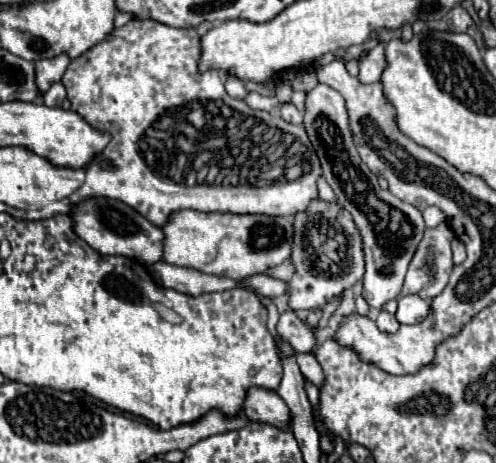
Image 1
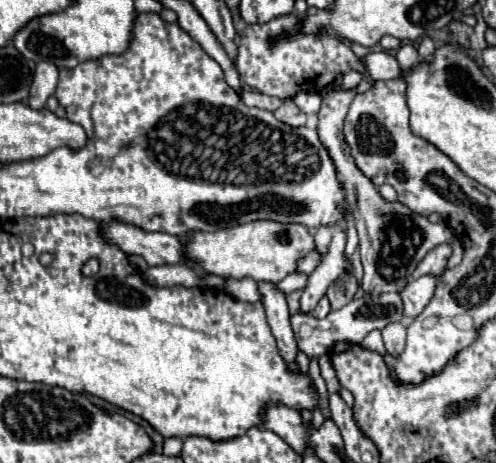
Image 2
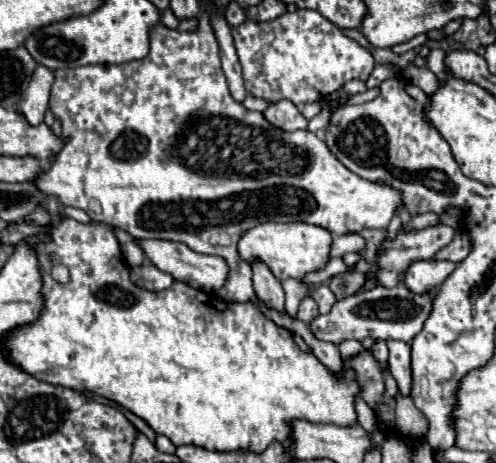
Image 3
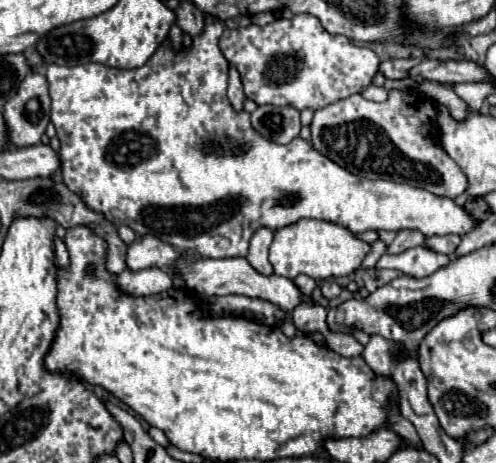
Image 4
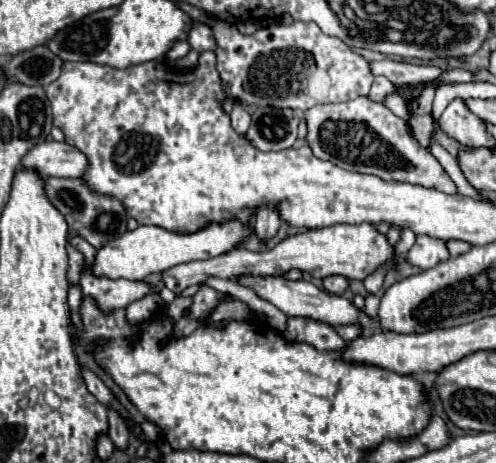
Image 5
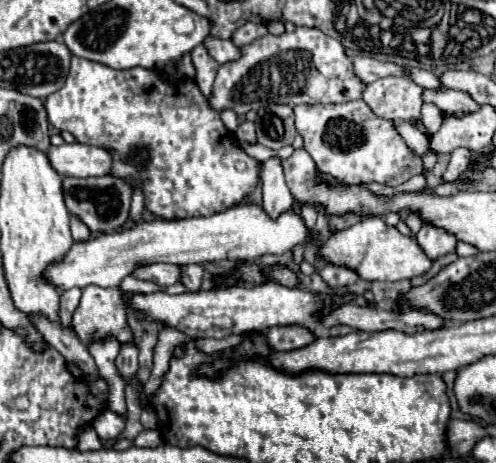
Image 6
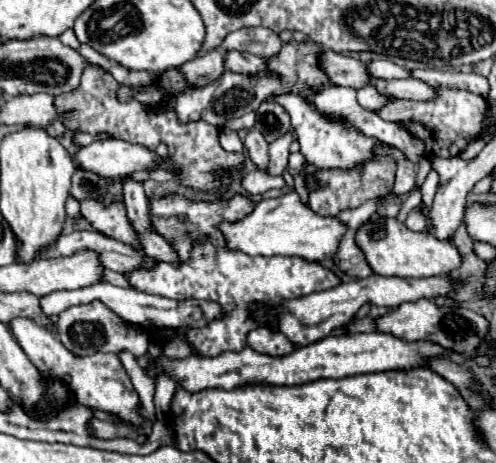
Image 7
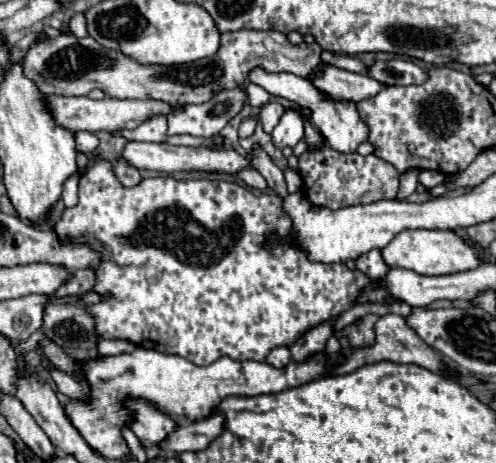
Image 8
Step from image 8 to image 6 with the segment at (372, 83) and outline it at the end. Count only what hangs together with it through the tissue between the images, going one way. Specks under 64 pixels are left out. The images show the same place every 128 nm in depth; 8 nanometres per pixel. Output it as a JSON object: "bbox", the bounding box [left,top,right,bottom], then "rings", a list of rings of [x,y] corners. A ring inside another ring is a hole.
{"bbox":[422,86,480,114],"rings":[[[444,86],[436,88],[436,90],[424,90],[422,92],[422,100],[426,104],[434,104],[438,106],[444,114],[452,114],[452,112],[476,112],[480,106],[464,92],[456,92],[456,90],[448,90]]]}

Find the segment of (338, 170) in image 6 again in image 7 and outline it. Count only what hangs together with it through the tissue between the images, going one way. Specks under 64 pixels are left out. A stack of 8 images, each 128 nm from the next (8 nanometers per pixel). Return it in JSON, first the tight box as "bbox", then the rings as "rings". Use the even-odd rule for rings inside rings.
{"bbox":[268,96,378,168],"rings":[[[270,96],[268,102],[276,102],[290,112],[292,128],[296,132],[296,140],[300,142],[300,154],[318,168],[354,168],[358,162],[374,158],[372,148],[378,142],[376,138],[368,138],[352,130],[342,122],[328,120],[320,116],[310,102],[304,102],[302,96]]]}

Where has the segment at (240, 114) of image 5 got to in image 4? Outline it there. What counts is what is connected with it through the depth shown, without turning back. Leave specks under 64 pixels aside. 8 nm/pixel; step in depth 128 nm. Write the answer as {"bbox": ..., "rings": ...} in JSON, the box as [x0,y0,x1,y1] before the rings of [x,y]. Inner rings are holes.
{"bbox":[228,68,246,112],"rings":[[[230,68],[228,100],[230,100],[230,104],[232,104],[232,108],[234,108],[236,112],[240,112],[240,110],[242,110],[242,106],[244,106],[244,100],[246,100],[244,92],[242,92],[242,82],[240,82],[240,76],[238,76],[238,72],[236,72],[234,68]]]}

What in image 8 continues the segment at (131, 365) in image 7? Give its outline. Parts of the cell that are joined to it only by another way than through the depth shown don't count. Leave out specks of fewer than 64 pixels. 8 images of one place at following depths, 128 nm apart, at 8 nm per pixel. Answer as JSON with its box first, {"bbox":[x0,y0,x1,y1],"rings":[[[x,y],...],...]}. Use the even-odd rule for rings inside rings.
{"bbox":[98,340,136,354],"rings":[[[100,340],[98,342],[98,352],[100,354],[122,354],[122,352],[132,352],[132,348],[136,348],[132,342],[128,340]]]}

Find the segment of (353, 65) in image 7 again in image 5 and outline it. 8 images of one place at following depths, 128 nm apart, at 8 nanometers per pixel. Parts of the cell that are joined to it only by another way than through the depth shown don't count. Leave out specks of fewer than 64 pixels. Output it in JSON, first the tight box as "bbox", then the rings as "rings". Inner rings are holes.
{"bbox":[370,60,442,84],"rings":[[[380,60],[370,62],[374,76],[386,76],[394,84],[412,84],[412,82],[430,82],[442,74],[436,66],[416,66],[406,62],[394,62],[394,60]]]}

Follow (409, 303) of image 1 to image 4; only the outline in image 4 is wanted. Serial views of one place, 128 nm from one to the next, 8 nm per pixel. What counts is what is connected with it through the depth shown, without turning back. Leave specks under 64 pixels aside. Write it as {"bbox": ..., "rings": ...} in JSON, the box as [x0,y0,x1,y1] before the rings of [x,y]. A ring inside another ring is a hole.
{"bbox":[376,246,450,278],"rings":[[[416,246],[416,248],[410,248],[398,256],[388,256],[384,254],[376,269],[388,269],[396,268],[408,276],[414,276],[414,278],[424,278],[432,272],[436,272],[440,266],[446,266],[450,262],[448,256],[440,254],[440,252],[432,252],[428,246]]]}

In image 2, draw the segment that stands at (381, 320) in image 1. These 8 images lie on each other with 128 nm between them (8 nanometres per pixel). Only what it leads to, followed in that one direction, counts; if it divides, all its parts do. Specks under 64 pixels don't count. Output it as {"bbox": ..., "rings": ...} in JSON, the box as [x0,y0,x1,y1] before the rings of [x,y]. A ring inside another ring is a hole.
{"bbox":[382,324,406,356],"rings":[[[388,324],[382,330],[382,338],[384,338],[384,346],[386,346],[388,354],[400,356],[400,352],[404,352],[404,344],[406,344],[406,326],[404,324]]]}

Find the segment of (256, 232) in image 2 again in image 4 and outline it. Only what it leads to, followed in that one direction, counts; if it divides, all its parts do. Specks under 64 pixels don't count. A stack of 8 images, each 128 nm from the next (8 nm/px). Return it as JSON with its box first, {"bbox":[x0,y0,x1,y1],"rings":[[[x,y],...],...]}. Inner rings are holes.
{"bbox":[269,220,372,280],"rings":[[[300,220],[292,226],[276,230],[270,246],[269,260],[274,274],[278,276],[296,278],[298,274],[306,274],[314,280],[326,280],[332,276],[350,276],[362,270],[362,262],[370,248],[372,246],[350,228],[324,220]]]}

